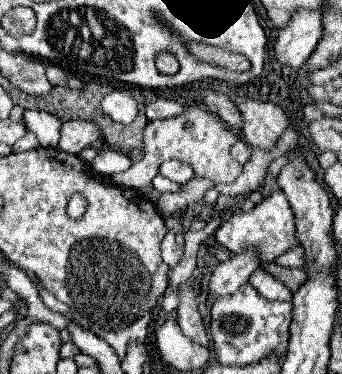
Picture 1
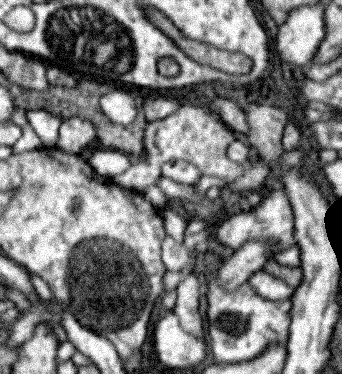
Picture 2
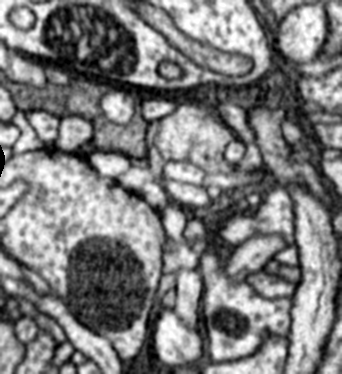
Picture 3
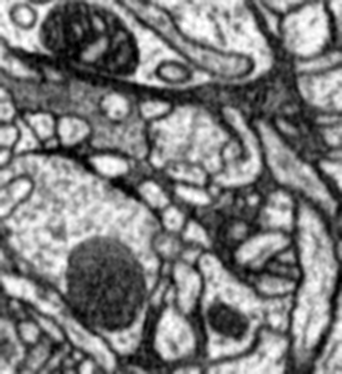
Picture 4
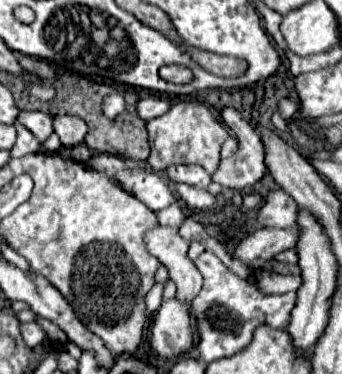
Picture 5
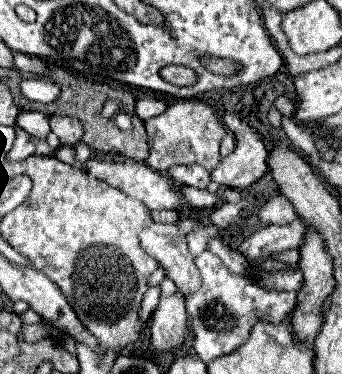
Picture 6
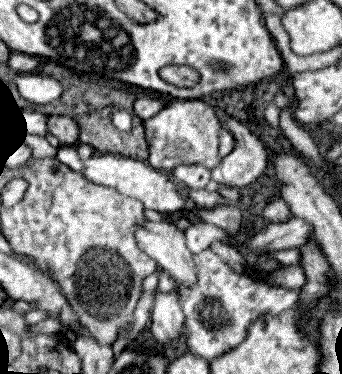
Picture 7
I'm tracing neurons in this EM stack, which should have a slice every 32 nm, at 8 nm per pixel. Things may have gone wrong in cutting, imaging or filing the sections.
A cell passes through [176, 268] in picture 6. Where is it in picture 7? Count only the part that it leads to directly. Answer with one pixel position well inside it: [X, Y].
[165, 243]

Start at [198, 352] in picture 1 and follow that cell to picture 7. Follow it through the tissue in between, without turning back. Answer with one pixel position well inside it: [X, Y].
[168, 320]

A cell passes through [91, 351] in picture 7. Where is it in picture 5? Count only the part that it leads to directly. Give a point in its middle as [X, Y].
[91, 373]

